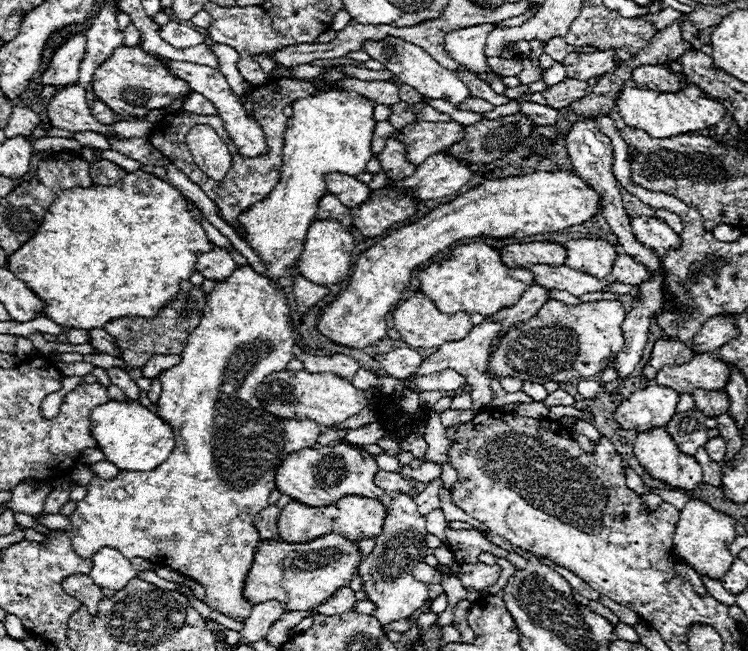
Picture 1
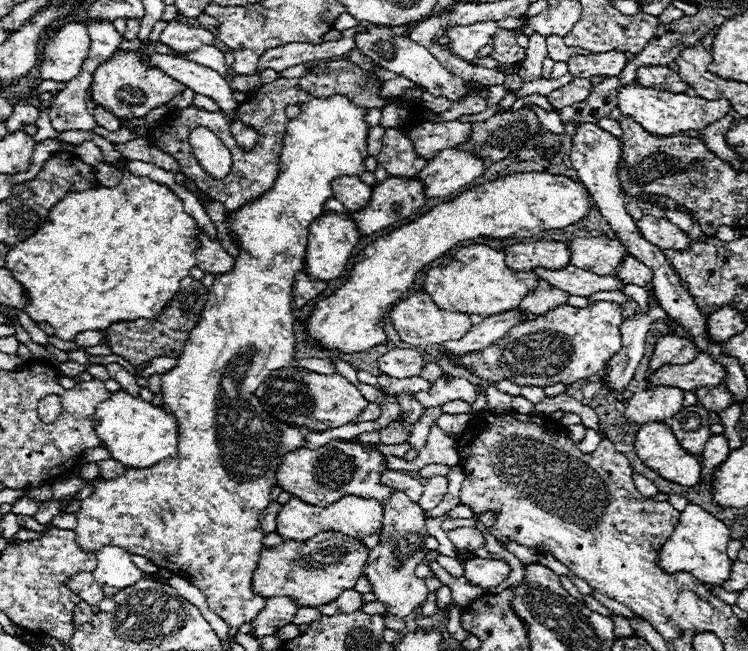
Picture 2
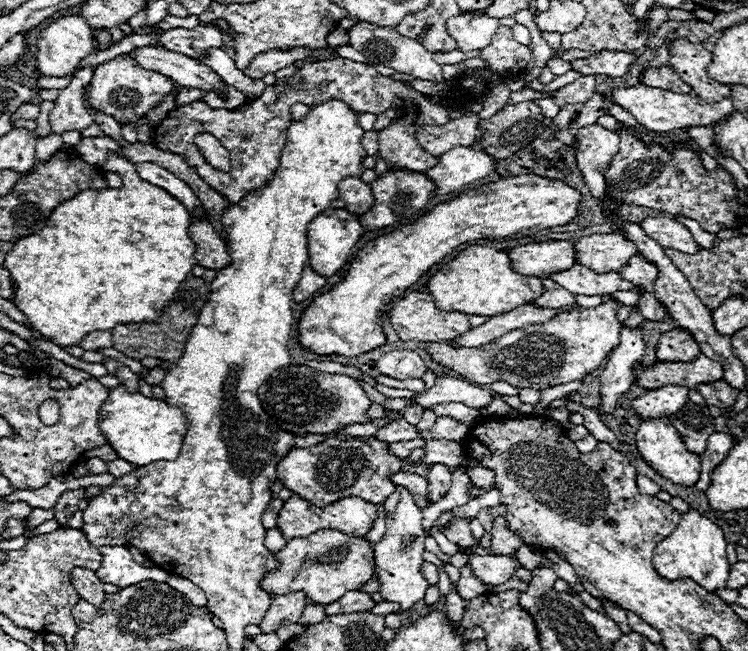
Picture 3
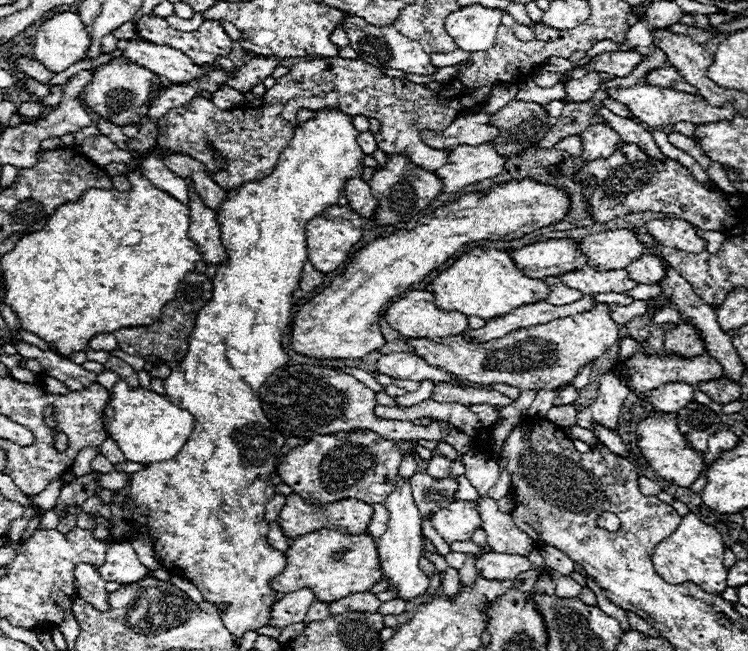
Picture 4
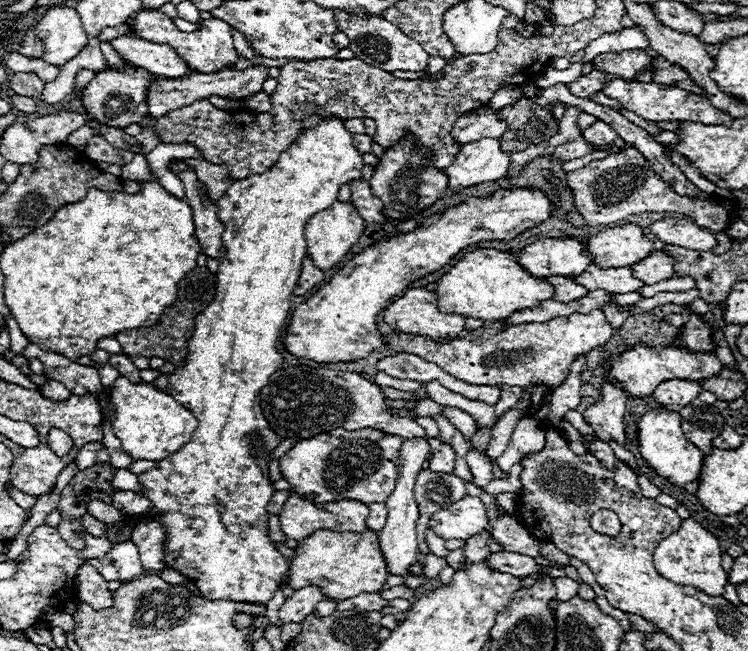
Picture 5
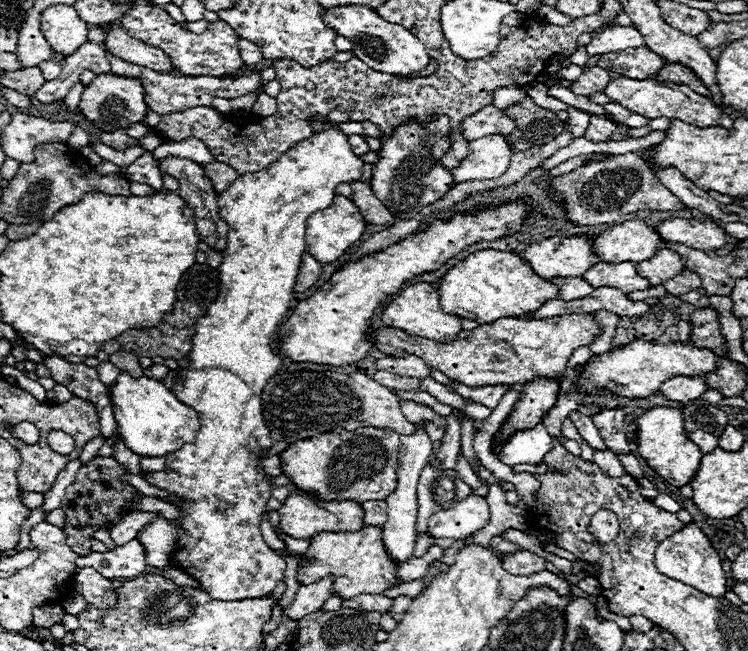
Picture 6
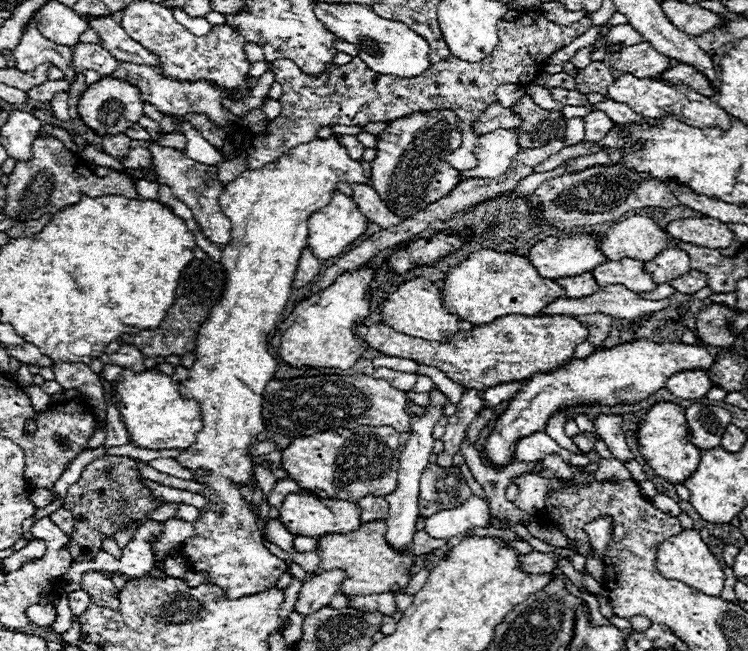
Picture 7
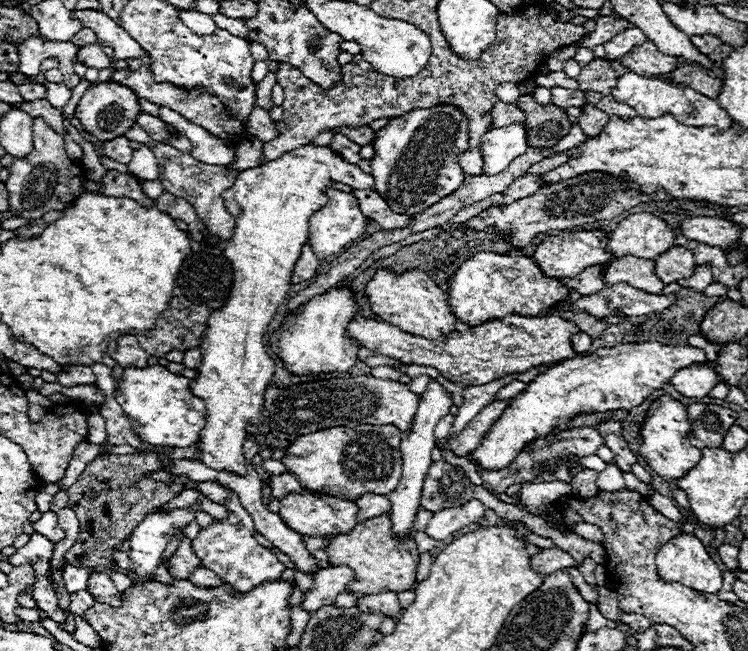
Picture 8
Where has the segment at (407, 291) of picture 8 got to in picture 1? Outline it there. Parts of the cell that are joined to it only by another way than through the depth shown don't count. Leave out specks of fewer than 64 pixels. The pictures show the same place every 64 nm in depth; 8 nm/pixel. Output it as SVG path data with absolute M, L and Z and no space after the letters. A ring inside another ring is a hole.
M416 292L410 300L402 302L396 310L394 310L394 324L396 330L404 336L404 340L410 346L422 346L422 348L438 348L444 342L456 342L468 336L468 332L474 328L470 322L470 314L466 312L456 312L456 314L444 314L440 312L434 302L422 294Z

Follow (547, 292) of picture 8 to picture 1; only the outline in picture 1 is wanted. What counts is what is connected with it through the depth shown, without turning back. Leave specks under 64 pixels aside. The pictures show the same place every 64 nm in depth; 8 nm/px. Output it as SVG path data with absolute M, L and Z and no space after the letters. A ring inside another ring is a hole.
M480 242L464 244L452 250L452 256L442 262L434 262L418 274L420 290L446 314L456 310L466 310L466 314L496 314L500 308L512 306L524 294L528 286L534 284L534 276L526 268L502 266L500 254Z

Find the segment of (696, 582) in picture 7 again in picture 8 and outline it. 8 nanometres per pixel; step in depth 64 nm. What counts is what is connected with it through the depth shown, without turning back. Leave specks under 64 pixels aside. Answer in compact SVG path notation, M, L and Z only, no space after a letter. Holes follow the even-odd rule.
M678 534L670 542L666 542L656 554L656 570L660 578L664 578L666 582L682 582L684 586L690 586L706 594L716 594L724 582L720 568L716 566L716 562L706 552L704 544L694 534Z

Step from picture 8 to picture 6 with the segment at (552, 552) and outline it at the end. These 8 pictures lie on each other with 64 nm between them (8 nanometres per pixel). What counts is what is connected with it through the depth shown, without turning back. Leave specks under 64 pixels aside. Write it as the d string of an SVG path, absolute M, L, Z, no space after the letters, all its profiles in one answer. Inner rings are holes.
M514 552L514 554L502 556L502 568L516 576L536 574L536 572L544 570L544 566L546 566L546 560L532 552Z

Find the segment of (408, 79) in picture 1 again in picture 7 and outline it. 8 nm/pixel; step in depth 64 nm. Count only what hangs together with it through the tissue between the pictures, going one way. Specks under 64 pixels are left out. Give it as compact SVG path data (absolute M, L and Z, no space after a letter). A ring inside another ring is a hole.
M316 2L314 10L316 10L318 20L330 32L334 32L338 38L358 46L358 56L374 72L392 74L392 76L400 76L400 78L414 78L414 76L428 70L430 48L428 48L426 40L422 36L418 36L414 30L410 30L406 24L396 22L396 20L380 18L378 14L372 12L370 6L362 6L362 4L324 4L324 2Z

